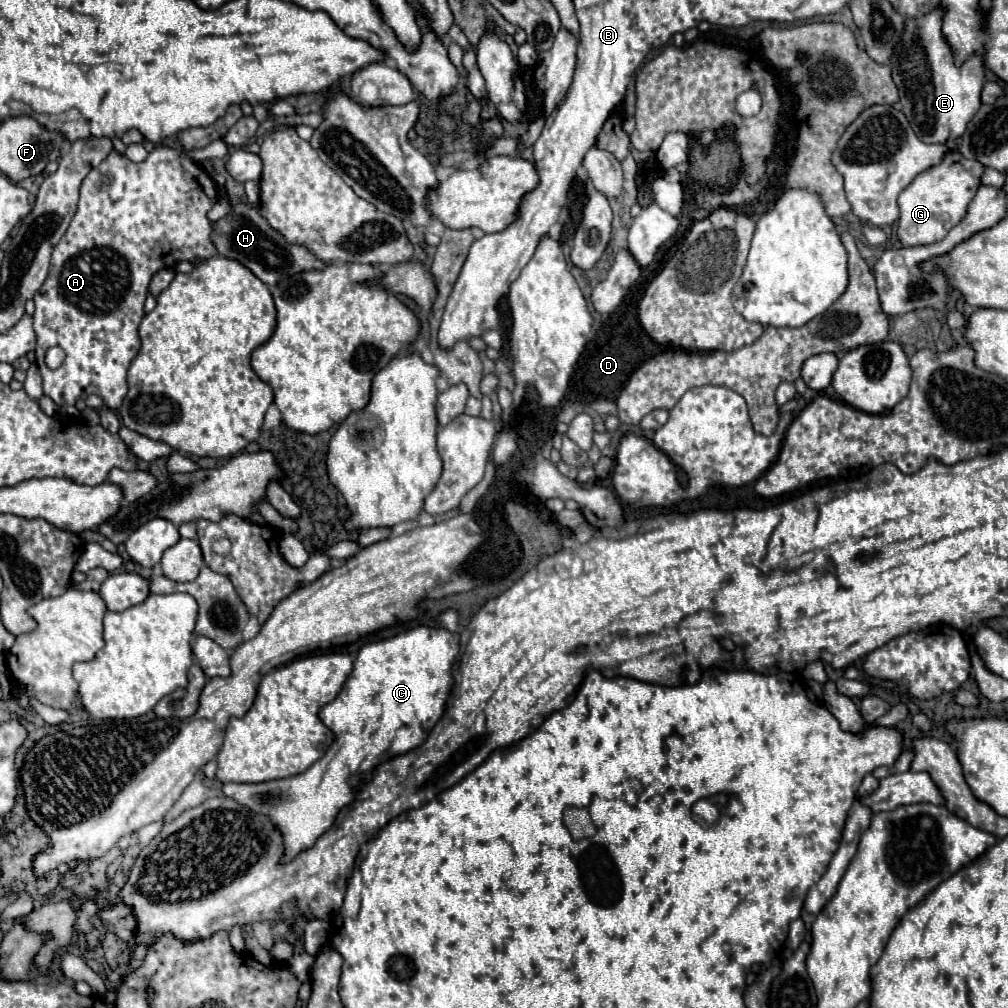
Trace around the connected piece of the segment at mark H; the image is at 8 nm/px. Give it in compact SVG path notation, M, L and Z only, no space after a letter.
M232 205L232 211L226 217L222 217L220 221L216 221L212 241L214 241L216 249L218 249L218 255L240 261L260 281L264 281L266 285L274 285L280 279L286 279L286 277L296 275L296 273L306 271L306 269L322 269L322 267L326 267L326 263L318 261L304 247L286 243L286 239L280 233L276 233L266 223L266 219L262 219L258 215L258 209L248 207L248 205Z

